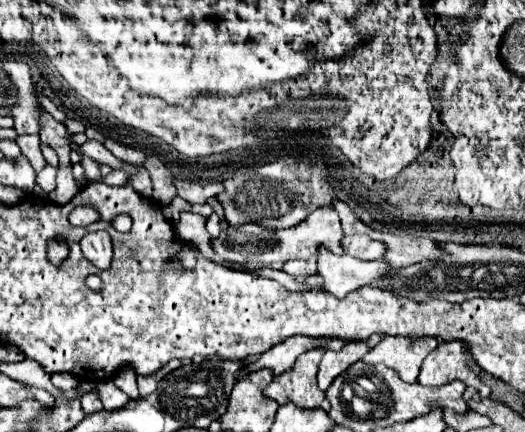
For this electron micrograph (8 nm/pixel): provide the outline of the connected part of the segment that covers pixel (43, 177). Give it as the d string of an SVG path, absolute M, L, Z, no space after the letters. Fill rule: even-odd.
M48 165L42 173L38 173L36 183L42 187L42 191L44 191L44 193L50 193L50 191L56 187L56 169Z

